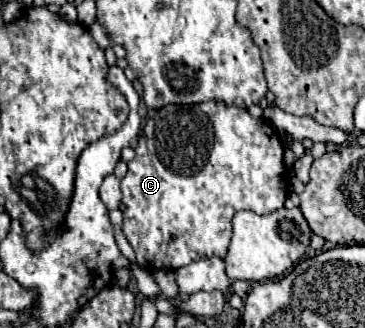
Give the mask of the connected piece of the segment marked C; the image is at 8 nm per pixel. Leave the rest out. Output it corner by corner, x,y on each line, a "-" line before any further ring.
204,101
158,109
144,123
142,137
136,145
136,157
130,161
128,175
122,179
122,203
126,207
122,229
136,253
138,265
146,271
176,271
212,255
226,257
236,211
248,209
266,215
284,207
284,195
288,195
290,181
282,153
284,145
274,127
262,117
252,117
244,107
230,107
222,101

